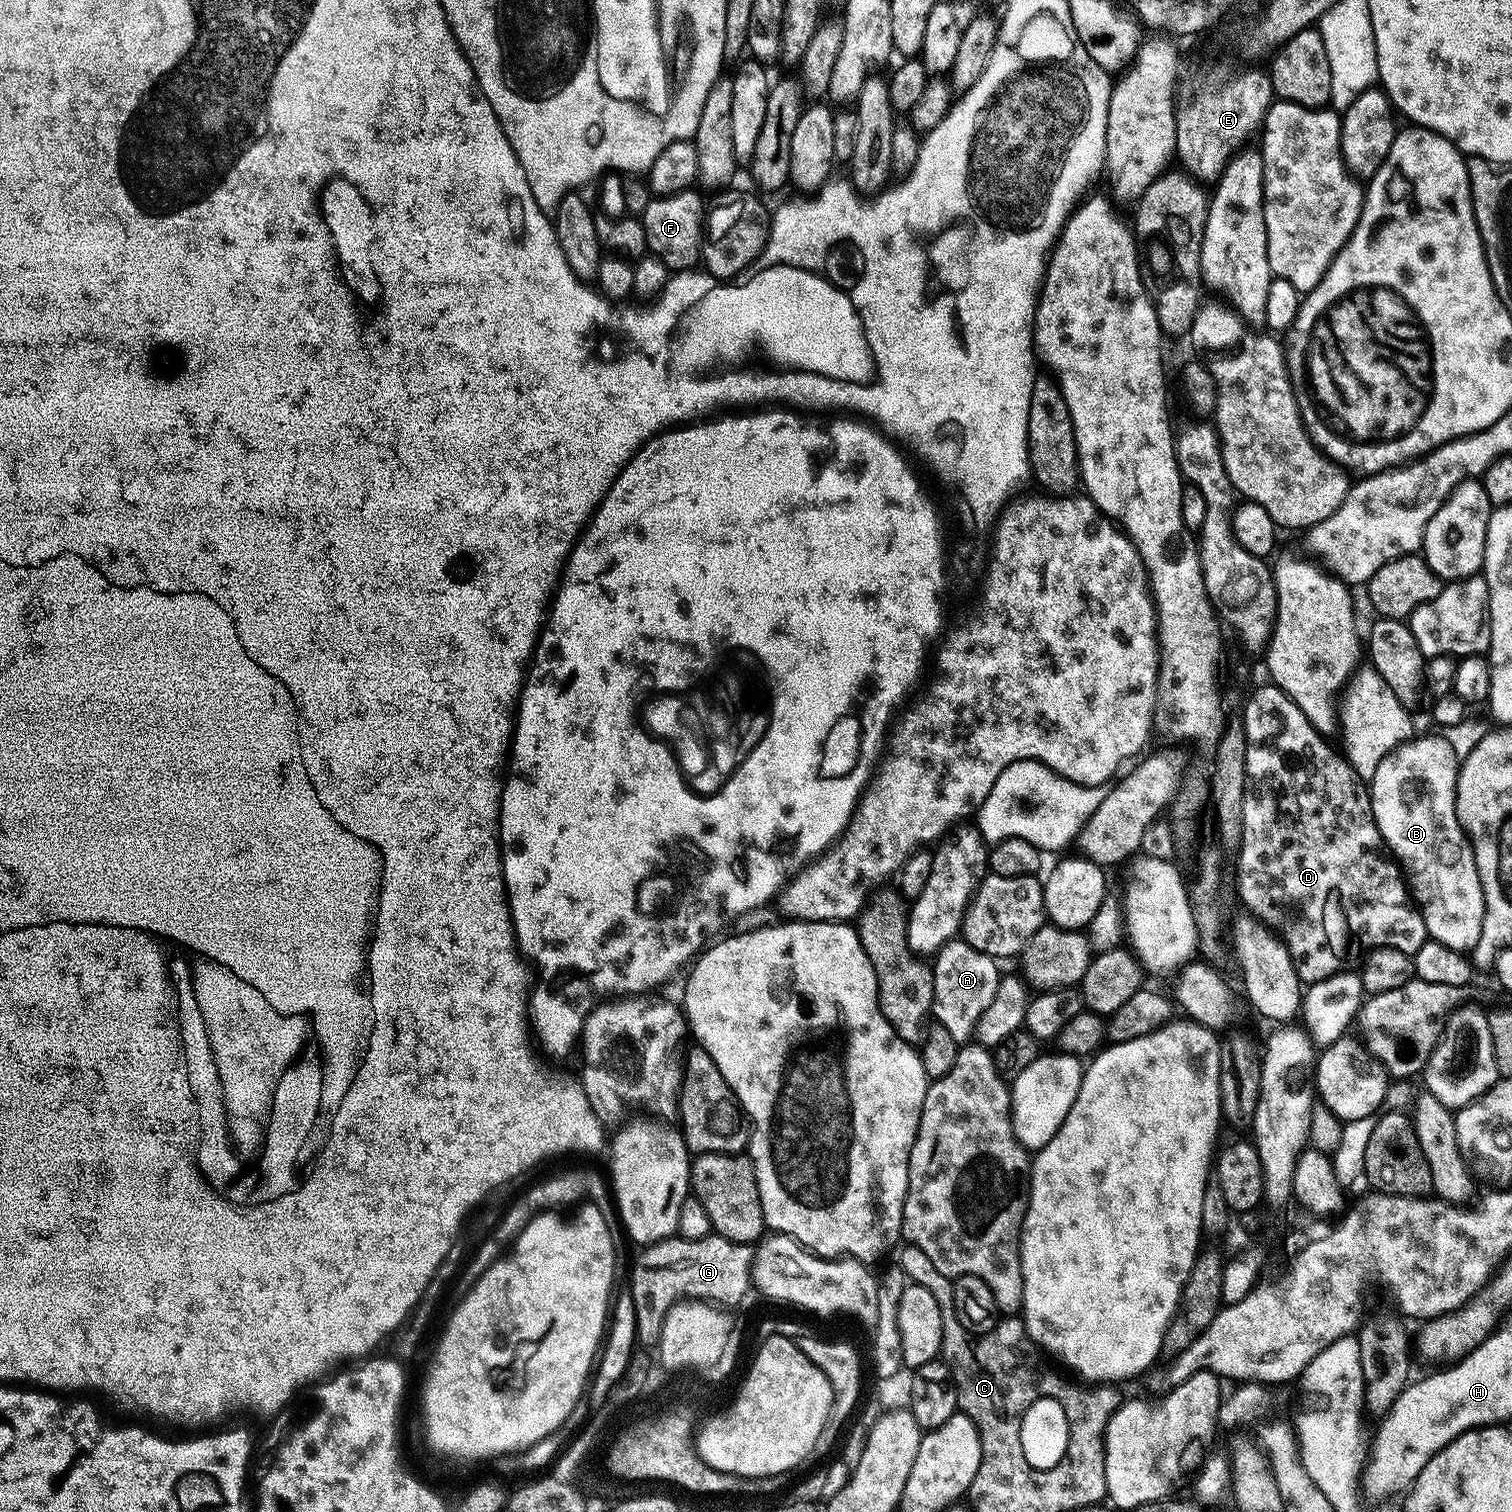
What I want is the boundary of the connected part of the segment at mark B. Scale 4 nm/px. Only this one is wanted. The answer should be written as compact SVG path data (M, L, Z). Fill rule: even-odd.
M1443 735L1413 738L1397 746L1370 781L1372 813L1385 845L1398 861L1431 939L1468 954L1476 947L1484 891L1472 844L1456 813L1458 759Z

